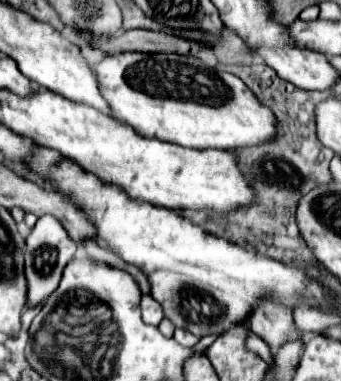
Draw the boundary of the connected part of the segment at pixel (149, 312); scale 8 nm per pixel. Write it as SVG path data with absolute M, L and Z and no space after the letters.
M144 294L144 296L142 296L140 308L142 308L142 320L144 320L144 322L148 322L148 324L158 326L158 324L160 324L160 320L164 318L160 304L158 304L156 300L152 300L152 296L148 296L148 294Z

